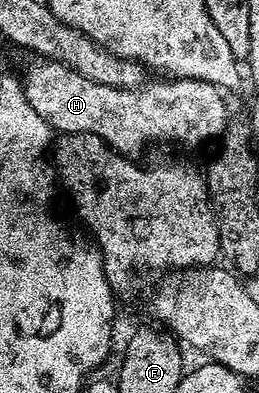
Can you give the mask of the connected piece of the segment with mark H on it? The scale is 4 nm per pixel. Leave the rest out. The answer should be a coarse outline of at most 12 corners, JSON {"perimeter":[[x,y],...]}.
{"perimeter":[[31,58],[29,106],[120,154],[195,148],[229,123],[218,83],[105,86]]}

